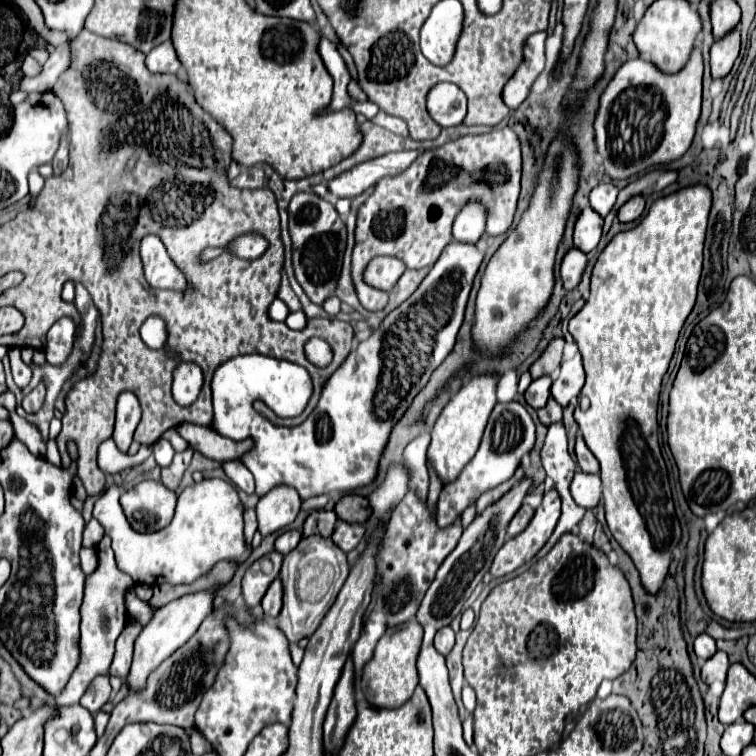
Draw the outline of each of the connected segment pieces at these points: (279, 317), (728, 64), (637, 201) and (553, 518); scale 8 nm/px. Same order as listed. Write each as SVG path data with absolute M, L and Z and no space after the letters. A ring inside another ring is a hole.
M274 299L274 301L270 303L270 307L268 307L268 317L270 317L272 321L284 321L288 313L290 313L290 311L288 311L288 307L286 307L286 303L284 303L282 299Z
M734 27L732 31L728 31L728 35L724 35L724 39L714 41L710 49L712 77L728 75L738 57L738 51L740 51L740 27Z
M636 195L618 211L618 221L620 223L630 223L630 221L638 219L642 215L642 211L644 211L644 197Z
M552 487L544 493L542 503L536 509L528 527L520 535L506 541L502 545L502 549L498 551L498 555L494 557L494 563L490 567L492 577L504 577L504 575L512 573L514 569L518 569L520 565L528 563L552 535L552 531L558 523L558 517L560 517L560 497L558 497L556 489Z

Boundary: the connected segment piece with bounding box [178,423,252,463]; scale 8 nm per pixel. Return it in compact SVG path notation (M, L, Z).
M184 423L184 425L178 427L178 433L188 441L190 447L194 447L204 457L214 459L218 463L232 461L232 459L244 455L246 451L250 451L250 447L252 447L250 439L242 441L242 443L236 443L232 439L226 439L226 437L218 435L214 429L204 427L204 425Z

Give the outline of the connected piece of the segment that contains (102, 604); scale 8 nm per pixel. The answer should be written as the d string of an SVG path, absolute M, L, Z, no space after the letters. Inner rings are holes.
M104 537L98 543L98 569L86 577L86 589L84 589L84 603L82 603L82 625L80 625L80 663L76 671L72 673L72 679L68 681L68 687L56 697L58 705L68 705L68 703L78 703L88 685L92 683L94 677L98 675L108 675L112 655L114 655L114 641L122 633L128 621L126 613L126 591L132 587L132 579L122 573L116 567L114 553L110 547L110 539Z

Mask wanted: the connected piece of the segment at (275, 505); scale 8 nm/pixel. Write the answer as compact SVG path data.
M276 487L262 495L256 513L258 513L258 531L262 535L270 535L280 527L292 523L300 511L300 495L292 487Z

